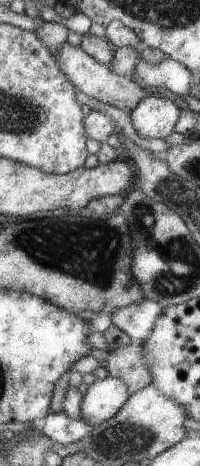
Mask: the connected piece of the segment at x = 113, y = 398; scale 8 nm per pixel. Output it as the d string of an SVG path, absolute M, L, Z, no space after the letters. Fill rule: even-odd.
M108 375L103 380L96 380L83 395L82 413L88 425L97 426L115 415L130 399L128 383Z

